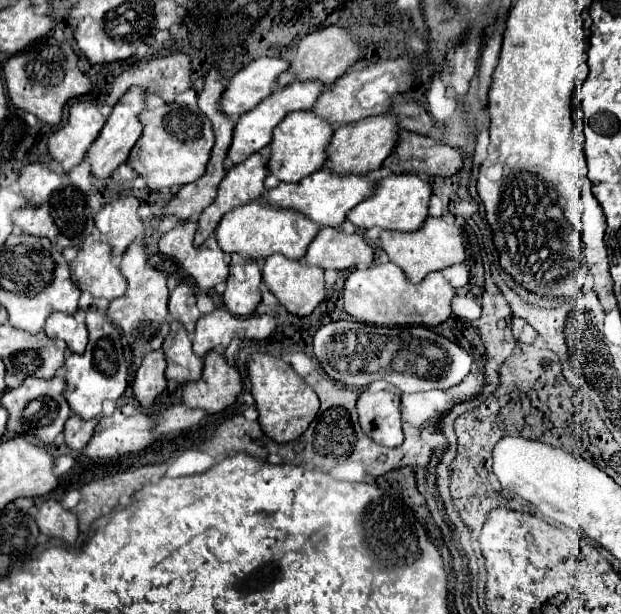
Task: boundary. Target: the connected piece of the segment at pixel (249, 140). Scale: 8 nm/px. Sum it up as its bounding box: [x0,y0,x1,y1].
[227,81,321,165]

